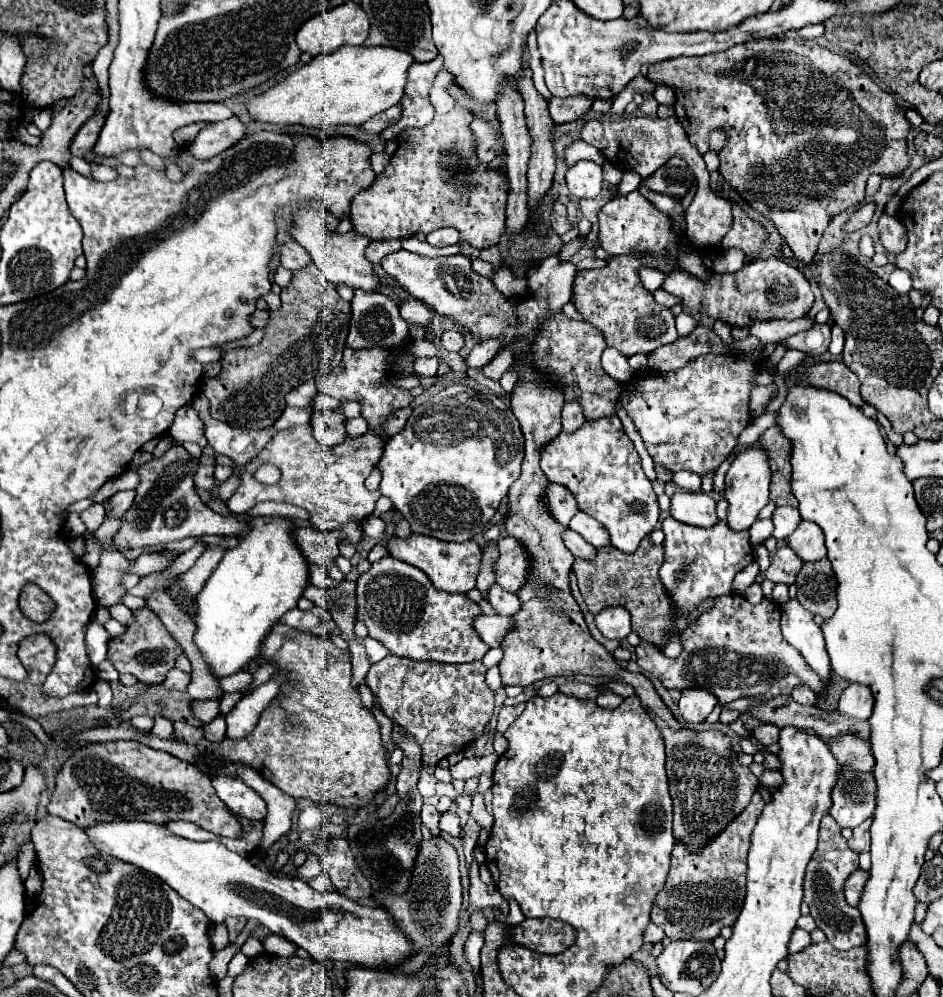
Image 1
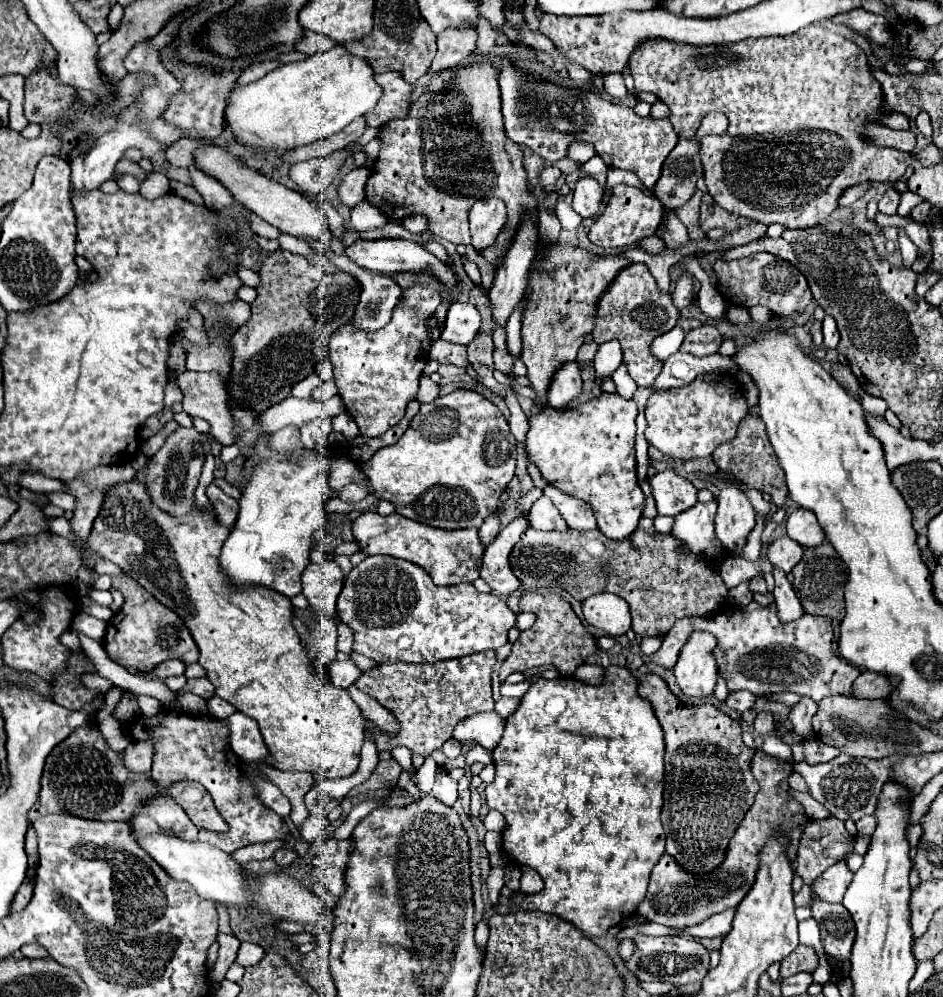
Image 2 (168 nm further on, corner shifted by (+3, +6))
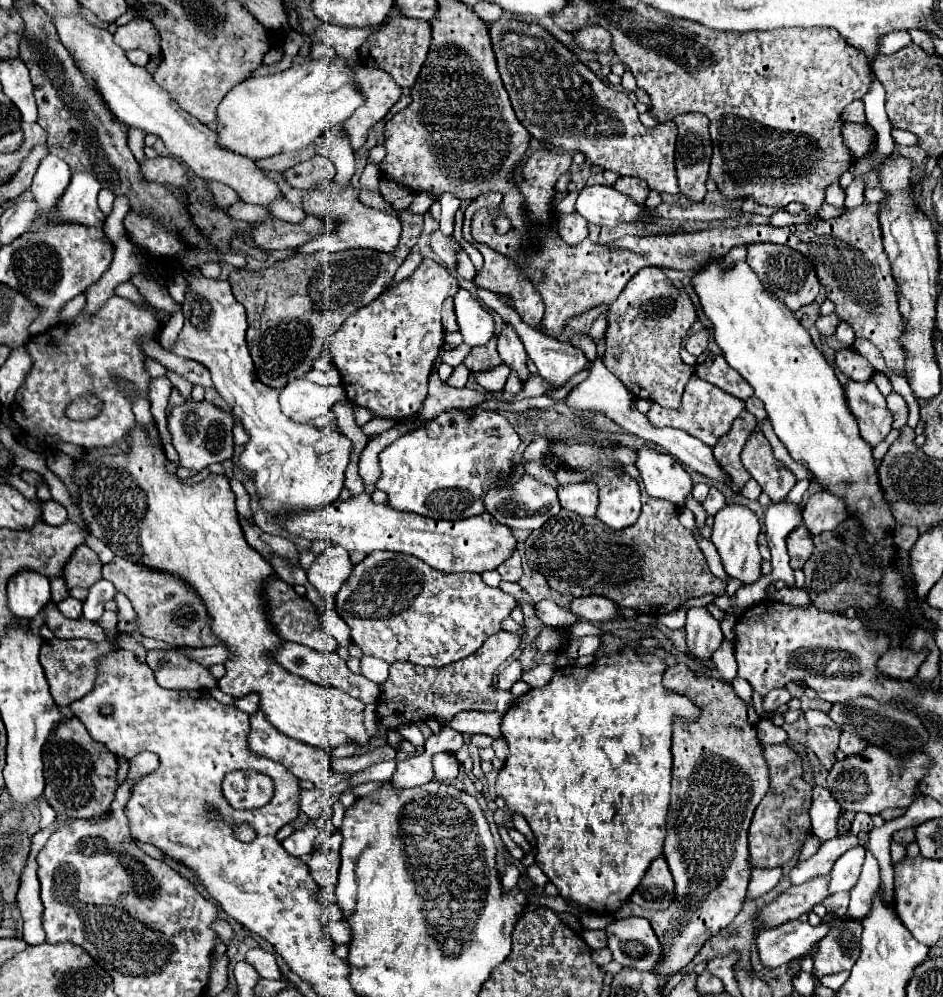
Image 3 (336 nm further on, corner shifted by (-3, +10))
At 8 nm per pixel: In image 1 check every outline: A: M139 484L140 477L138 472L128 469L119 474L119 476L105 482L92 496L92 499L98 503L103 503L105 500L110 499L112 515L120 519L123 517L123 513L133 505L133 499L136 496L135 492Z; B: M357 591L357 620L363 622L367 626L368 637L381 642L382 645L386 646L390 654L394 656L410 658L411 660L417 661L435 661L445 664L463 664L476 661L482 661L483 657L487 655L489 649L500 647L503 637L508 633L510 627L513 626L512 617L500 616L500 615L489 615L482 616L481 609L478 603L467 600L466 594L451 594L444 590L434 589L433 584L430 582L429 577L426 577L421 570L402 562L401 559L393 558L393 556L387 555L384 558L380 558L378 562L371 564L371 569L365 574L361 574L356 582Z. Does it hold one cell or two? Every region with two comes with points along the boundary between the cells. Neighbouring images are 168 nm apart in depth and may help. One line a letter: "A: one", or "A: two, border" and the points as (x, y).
A: two, border (134, 492), (131, 489), (119, 490), (109, 498)
B: two, border (479, 615), (473, 620), (472, 627), (489, 648)

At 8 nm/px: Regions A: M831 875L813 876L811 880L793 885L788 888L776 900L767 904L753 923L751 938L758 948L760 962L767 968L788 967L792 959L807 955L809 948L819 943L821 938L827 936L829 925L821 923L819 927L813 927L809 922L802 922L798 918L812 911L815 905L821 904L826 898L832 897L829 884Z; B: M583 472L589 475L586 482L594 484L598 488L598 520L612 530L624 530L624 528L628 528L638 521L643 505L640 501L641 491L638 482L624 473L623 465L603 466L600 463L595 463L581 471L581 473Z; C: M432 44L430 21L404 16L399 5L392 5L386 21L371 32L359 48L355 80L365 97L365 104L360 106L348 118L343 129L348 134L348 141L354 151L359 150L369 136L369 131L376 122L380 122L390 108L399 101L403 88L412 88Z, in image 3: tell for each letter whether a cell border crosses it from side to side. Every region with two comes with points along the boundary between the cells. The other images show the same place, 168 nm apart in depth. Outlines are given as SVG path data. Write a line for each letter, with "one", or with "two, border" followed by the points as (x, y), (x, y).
A: two, border (797, 919), (788, 919), (779, 924), (763, 924), (754, 930)
B: one
C: two, border (359, 65), (383, 69), (402, 88)

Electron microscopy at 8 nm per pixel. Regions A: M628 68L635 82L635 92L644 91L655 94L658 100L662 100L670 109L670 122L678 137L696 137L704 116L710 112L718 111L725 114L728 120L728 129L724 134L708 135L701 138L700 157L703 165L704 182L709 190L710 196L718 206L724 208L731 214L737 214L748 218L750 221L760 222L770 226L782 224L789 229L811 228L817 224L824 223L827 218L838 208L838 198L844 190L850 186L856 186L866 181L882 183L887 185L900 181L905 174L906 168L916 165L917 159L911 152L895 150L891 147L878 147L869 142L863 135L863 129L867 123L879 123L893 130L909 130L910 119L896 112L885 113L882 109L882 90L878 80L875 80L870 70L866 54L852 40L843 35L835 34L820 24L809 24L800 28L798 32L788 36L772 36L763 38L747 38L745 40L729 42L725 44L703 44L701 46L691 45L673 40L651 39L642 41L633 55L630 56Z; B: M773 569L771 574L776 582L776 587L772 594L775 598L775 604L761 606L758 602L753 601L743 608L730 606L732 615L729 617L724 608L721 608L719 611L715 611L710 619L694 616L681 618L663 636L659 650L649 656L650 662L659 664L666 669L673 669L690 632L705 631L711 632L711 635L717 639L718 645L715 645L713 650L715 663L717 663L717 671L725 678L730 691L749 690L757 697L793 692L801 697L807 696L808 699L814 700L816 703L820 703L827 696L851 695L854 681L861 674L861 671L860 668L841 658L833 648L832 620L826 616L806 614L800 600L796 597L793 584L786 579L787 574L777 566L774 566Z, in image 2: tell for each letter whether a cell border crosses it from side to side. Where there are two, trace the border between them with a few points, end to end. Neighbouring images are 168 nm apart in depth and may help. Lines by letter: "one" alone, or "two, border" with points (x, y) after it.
A: one
B: two, border (775, 603), (778, 618), (782, 622), (796, 619), (804, 613)

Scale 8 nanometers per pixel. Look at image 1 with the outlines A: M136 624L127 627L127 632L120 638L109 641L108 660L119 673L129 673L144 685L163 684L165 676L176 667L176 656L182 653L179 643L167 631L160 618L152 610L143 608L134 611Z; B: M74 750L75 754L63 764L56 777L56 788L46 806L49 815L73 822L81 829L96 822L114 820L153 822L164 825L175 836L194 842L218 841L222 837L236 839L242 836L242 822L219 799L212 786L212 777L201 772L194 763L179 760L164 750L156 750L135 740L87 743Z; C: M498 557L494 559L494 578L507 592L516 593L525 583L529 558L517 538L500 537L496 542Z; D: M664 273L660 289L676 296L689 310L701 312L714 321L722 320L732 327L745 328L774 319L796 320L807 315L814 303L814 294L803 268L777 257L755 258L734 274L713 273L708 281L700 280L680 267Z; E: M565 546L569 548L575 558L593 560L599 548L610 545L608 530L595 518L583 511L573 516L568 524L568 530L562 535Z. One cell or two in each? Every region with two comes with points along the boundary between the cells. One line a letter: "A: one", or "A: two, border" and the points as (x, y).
A: one
B: two, border (164, 825), (171, 820), (185, 820), (195, 823), (220, 838)
C: one
D: one
E: two, border (568, 529), (572, 529), (598, 548)

